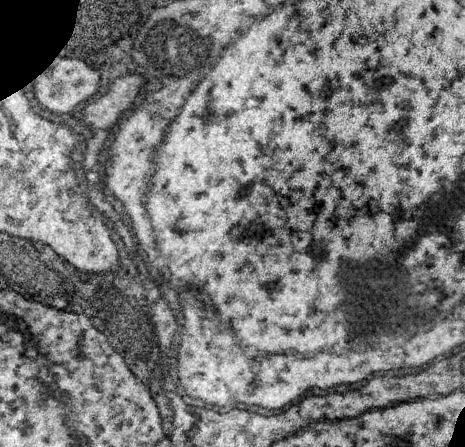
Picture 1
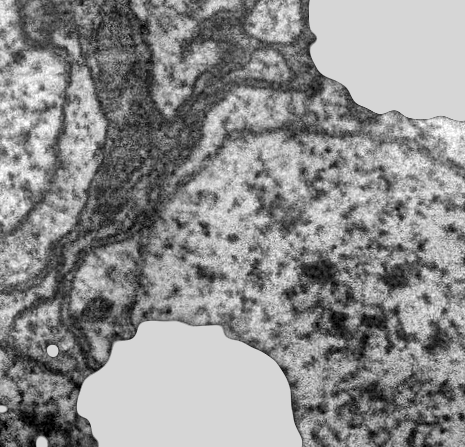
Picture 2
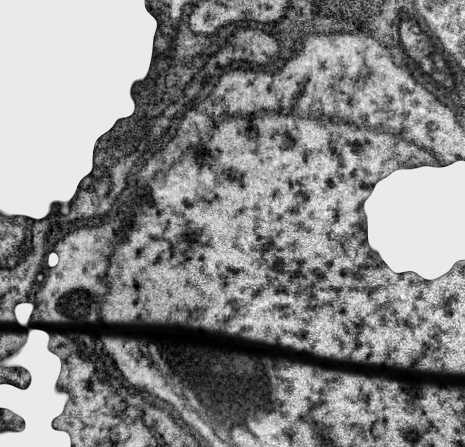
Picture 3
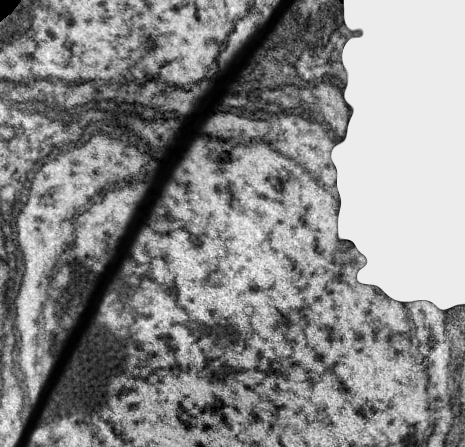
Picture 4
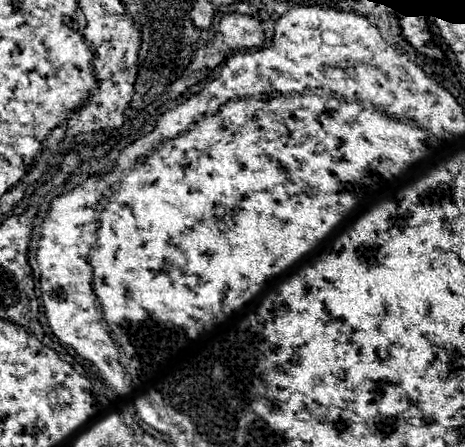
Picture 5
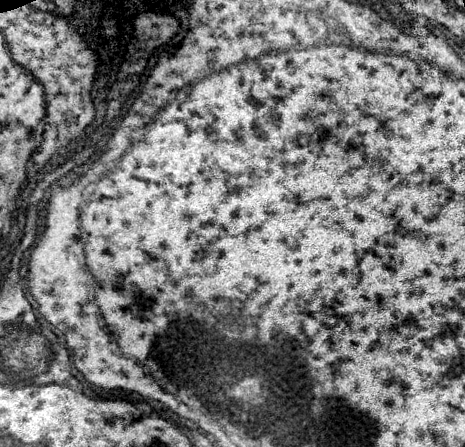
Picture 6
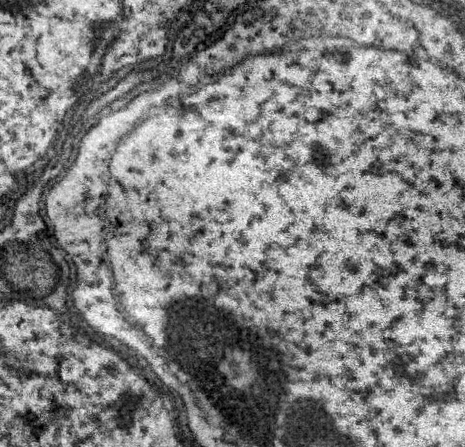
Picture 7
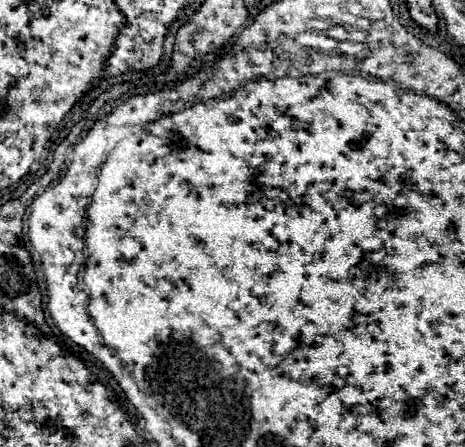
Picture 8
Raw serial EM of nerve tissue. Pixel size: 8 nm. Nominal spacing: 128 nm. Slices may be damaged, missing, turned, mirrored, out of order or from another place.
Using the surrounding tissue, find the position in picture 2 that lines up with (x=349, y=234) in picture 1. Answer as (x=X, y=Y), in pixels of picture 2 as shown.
(x=292, y=349)

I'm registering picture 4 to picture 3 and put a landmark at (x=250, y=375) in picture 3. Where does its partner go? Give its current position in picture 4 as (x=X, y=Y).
(x=78, y=382)

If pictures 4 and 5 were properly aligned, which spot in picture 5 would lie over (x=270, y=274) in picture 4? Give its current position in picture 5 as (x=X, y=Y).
(x=318, y=207)

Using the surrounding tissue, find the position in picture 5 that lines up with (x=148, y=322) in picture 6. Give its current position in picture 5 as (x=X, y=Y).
(x=130, y=302)

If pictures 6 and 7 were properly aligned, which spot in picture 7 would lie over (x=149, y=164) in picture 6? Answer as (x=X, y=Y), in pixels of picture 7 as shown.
(x=203, y=124)

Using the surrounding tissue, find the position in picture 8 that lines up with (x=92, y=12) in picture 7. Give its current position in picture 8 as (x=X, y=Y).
(x=98, y=26)

